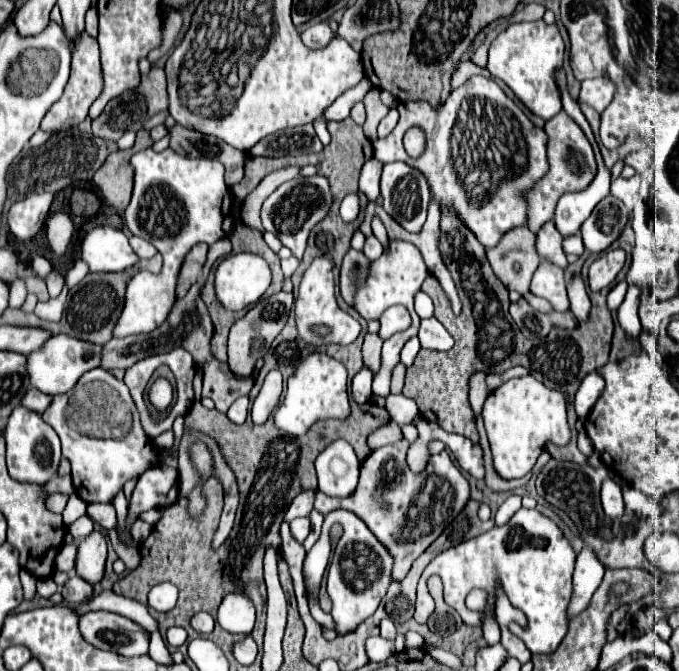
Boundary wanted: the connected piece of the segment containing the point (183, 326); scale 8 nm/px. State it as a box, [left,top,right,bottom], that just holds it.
[102,267,214,371]

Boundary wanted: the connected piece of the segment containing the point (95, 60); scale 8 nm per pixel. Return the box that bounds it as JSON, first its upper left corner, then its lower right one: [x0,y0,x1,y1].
[40,33,104,133]

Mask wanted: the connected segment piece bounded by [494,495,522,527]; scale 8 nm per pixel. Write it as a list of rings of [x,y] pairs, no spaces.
[[[512,495],[512,497],[508,497],[502,505],[500,505],[500,509],[498,509],[498,513],[494,515],[494,521],[496,521],[496,527],[502,527],[502,525],[506,525],[508,521],[510,521],[510,517],[518,511],[522,507],[522,498],[520,495]]]

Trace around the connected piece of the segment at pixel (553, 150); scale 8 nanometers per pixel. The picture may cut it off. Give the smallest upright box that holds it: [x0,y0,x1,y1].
[528,111,596,233]

